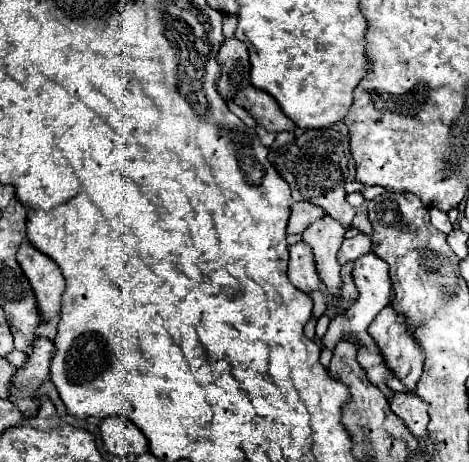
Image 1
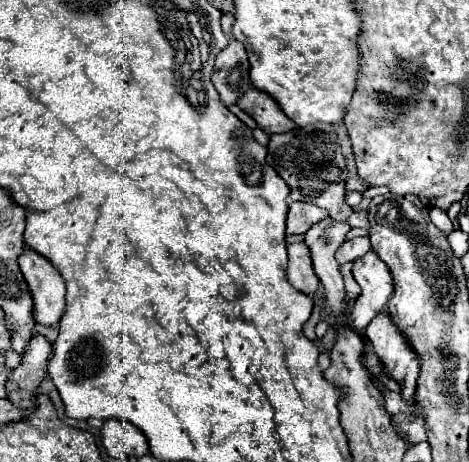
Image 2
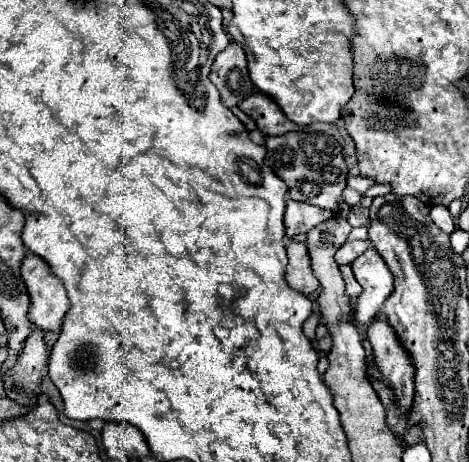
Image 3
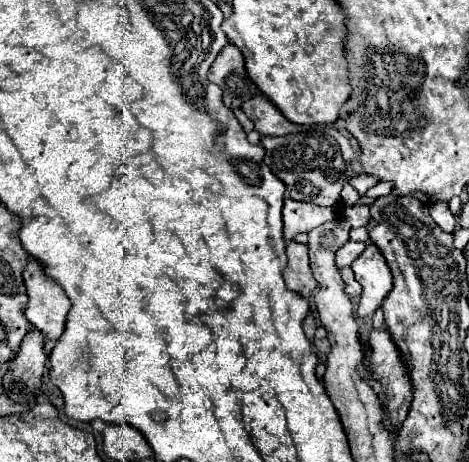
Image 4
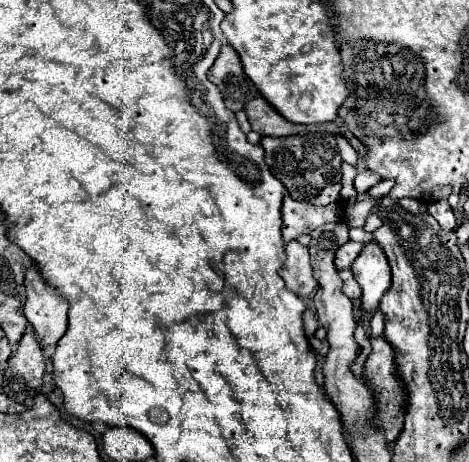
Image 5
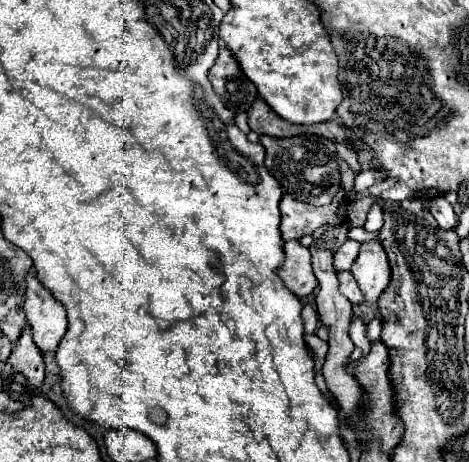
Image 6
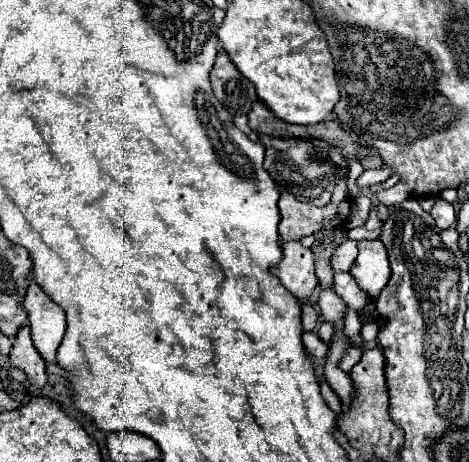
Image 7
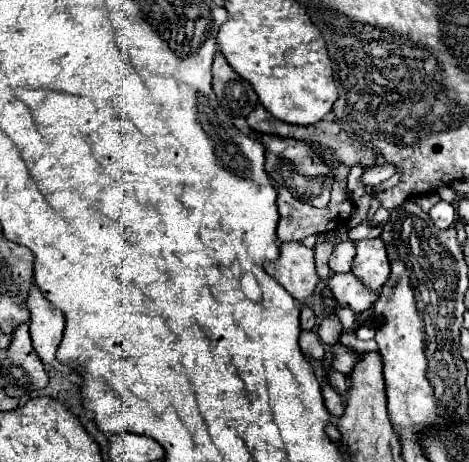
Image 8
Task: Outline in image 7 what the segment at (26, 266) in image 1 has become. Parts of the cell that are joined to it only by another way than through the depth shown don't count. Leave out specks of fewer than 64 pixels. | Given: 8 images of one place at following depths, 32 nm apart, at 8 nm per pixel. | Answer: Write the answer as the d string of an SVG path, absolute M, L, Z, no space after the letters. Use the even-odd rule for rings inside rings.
M34 280L30 282L24 308L30 318L30 334L38 354L46 362L56 362L56 350L66 330L64 310L52 304L52 300L48 300L44 290Z

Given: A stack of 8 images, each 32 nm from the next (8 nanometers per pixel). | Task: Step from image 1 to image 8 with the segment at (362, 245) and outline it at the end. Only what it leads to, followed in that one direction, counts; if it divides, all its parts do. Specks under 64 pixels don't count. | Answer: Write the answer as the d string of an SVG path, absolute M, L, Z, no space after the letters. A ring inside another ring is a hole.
M348 240L348 242L342 242L342 244L338 244L338 246L334 248L328 264L330 264L330 268L332 268L334 272L342 272L342 274L344 274L344 272L350 272L354 254L356 254L354 242L350 242L350 240Z

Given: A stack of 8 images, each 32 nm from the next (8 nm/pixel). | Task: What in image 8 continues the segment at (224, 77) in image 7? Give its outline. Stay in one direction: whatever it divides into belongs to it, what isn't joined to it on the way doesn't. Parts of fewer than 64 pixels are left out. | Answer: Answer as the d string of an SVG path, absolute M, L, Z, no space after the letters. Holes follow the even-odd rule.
M220 52L214 56L214 62L212 62L212 86L220 106L232 118L236 116L246 118L258 104L258 96L252 90L252 86L240 76L236 76L232 68L228 68Z

